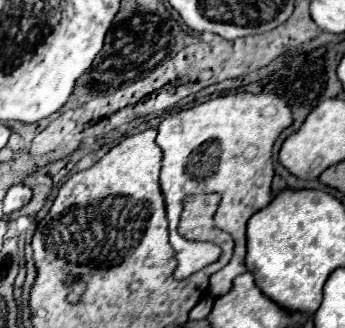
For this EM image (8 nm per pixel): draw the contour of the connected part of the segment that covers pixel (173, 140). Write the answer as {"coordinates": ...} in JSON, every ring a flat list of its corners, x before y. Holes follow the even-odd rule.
{"coordinates":[[236,93,226,97,214,97,192,109,168,115,158,127,158,147,162,149,160,187,166,201,166,215,170,221,170,245,176,251,178,267,176,279,186,279,192,273,218,261,222,251,210,243,190,243,178,233,178,221,182,213,182,201,188,195,220,193,222,201,216,211,216,227,230,233,236,247,232,261,212,275,210,297,226,295,232,289,232,279,246,271,246,223,248,219,264,209,272,201,272,147,278,135,294,123,290,107,276,95,270,93],[188,169,202,169,206,177,192,179]]}

